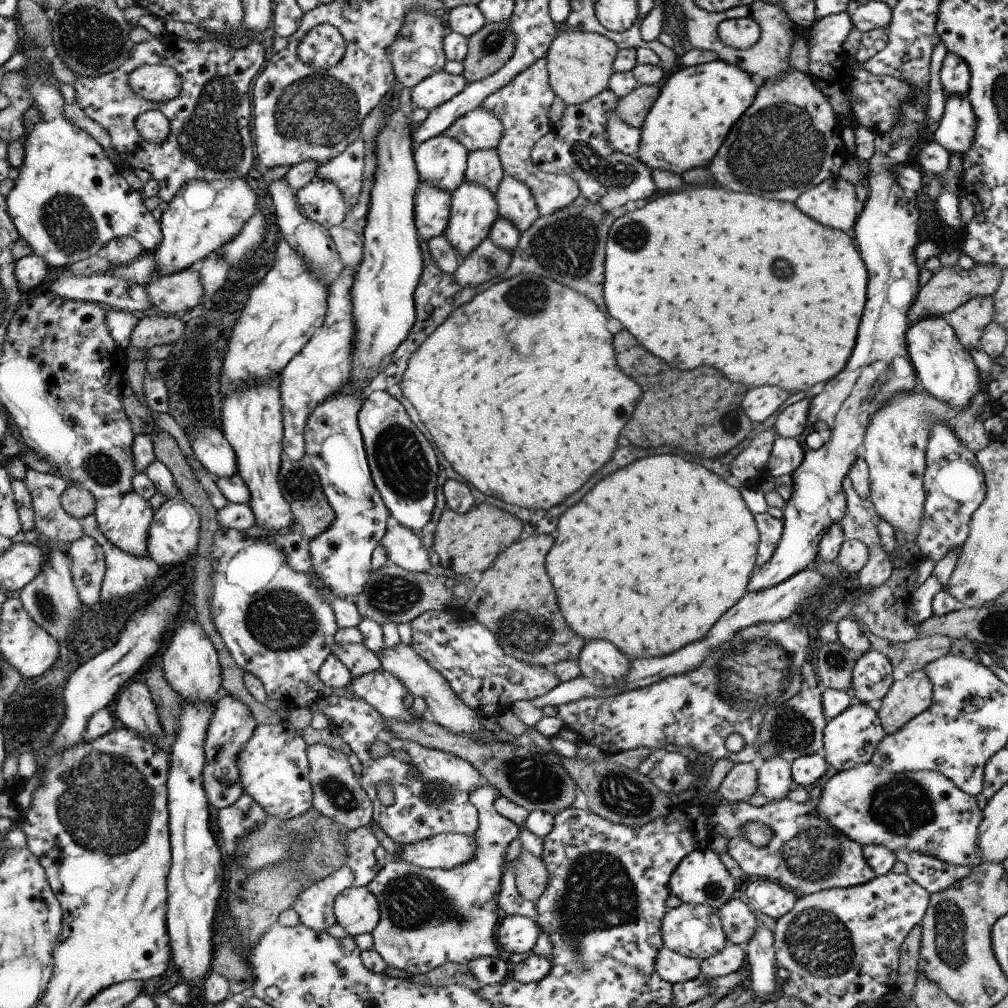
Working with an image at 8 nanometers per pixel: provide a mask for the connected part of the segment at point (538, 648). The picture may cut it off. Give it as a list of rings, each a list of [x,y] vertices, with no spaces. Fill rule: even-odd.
[[[548,534],[523,536],[518,539],[498,555],[496,562],[488,571],[482,573],[482,580],[471,587],[471,595],[464,602],[464,612],[489,628],[490,632],[497,636],[507,655],[512,655],[529,665],[546,667],[548,670],[554,670],[556,664],[562,660],[577,661],[586,643],[564,620],[557,594],[545,567],[546,555],[553,544],[554,539]]]

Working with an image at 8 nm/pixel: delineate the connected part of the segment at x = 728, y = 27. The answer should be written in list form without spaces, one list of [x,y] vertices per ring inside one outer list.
[[[750,17],[726,19],[718,26],[720,40],[735,49],[754,46],[761,35],[761,25]]]

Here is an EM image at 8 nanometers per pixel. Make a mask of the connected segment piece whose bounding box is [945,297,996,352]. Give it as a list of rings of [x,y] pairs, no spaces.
[[[974,297],[949,312],[945,319],[955,330],[962,346],[969,352],[972,348],[980,347],[982,333],[995,316],[993,297]]]

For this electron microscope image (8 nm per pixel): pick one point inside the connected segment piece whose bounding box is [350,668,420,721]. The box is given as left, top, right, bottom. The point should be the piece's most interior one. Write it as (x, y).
(383, 691)

